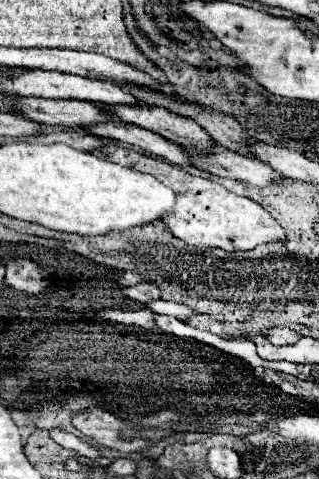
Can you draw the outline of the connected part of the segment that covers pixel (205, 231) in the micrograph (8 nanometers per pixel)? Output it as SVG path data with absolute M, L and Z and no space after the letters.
M110 144L110 146L102 148L102 154L110 162L134 168L138 172L152 174L156 180L164 182L166 186L170 186L176 192L178 200L176 200L174 212L170 216L166 216L164 222L176 238L184 240L190 246L210 246L210 248L222 248L222 250L252 250L258 244L284 242L284 238L286 238L284 228L272 218L272 214L268 214L268 210L264 210L254 200L238 196L212 180L192 176L184 168L178 168L162 158L148 156L148 154L132 150L132 148L122 148L122 146Z

